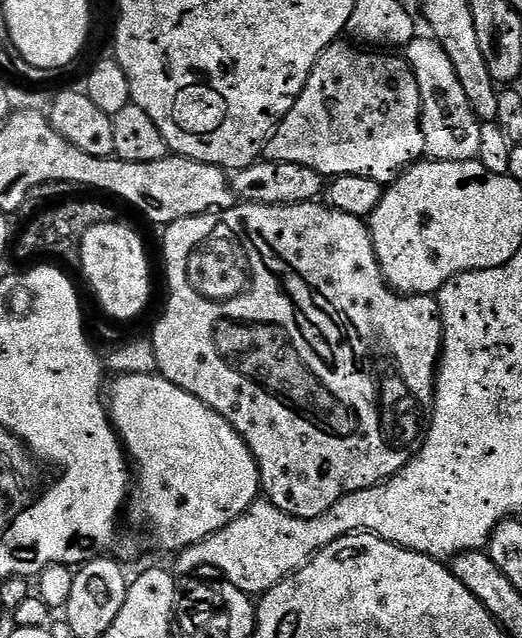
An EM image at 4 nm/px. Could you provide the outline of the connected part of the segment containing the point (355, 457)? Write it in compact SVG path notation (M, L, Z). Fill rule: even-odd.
M237 203L231 209L213 211L211 213L199 213L193 217L178 219L173 225L167 226L163 230L163 233L164 269L168 272L168 306L165 307L164 314L161 315L160 322L156 325L156 330L150 333L150 340L156 352L156 364L158 366L159 376L165 377L168 381L173 381L178 388L184 389L190 395L197 397L202 403L209 405L218 415L222 415L222 419L226 419L226 423L230 423L230 427L234 427L234 431L238 431L238 435L247 443L248 449L254 455L256 465L260 469L260 483L263 496L274 507L278 507L295 517L314 519L318 515L330 511L330 507L334 507L334 503L338 503L338 499L342 499L346 495L357 493L363 489L369 489L375 485L384 484L391 477L395 477L398 471L402 471L406 467L406 463L412 461L427 430L432 415L432 398L436 395L436 371L440 364L440 351L444 348L444 328L440 322L440 303L432 295L426 297L405 297L403 295L397 295L393 290L388 288L388 283L380 273L379 265L376 264L376 256L372 254L372 240L368 234L367 224L361 218L355 217L354 215L346 215L342 211L333 209L324 203L305 203L302 205L254 205L251 203ZM390 375L396 377L402 383L402 397L396 403L388 403L386 401L386 395L384 395L384 383L386 383L386 379Z

